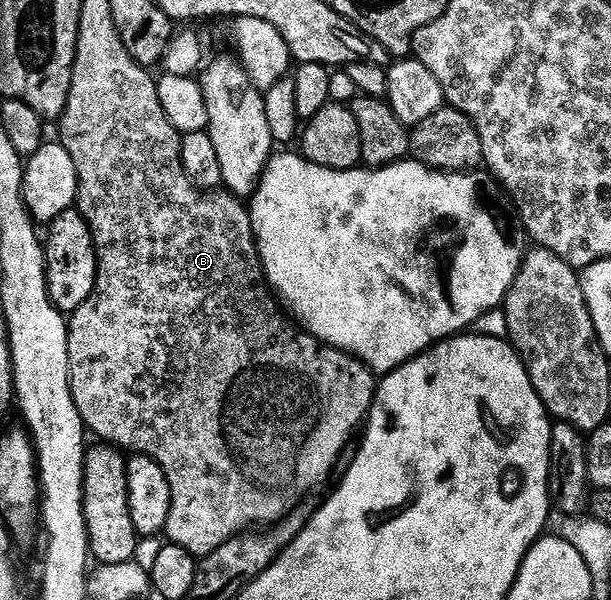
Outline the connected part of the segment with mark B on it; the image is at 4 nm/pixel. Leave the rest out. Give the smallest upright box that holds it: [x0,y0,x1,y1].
[57,16,307,556]

